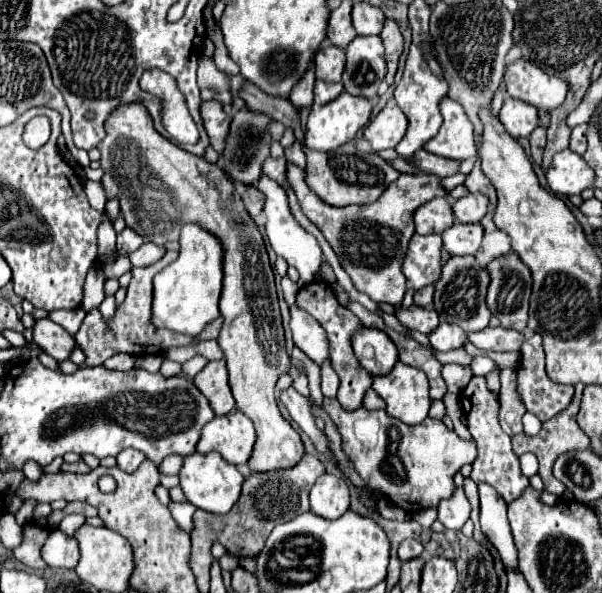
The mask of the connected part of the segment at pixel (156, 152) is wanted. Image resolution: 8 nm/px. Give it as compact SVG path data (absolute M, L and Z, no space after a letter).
M125 103L119 105L109 119L105 121L105 139L97 145L101 151L101 167L107 171L101 179L107 199L119 197L121 211L125 215L127 227L135 229L145 241L155 245L165 245L171 241L179 241L179 231L187 223L195 223L201 229L209 231L219 239L223 245L223 291L219 301L219 311L223 315L223 329L217 337L229 369L229 385L233 397L237 401L237 409L245 413L255 429L257 429L257 443L253 447L253 455L249 459L251 471L269 471L269 469L287 469L293 467L303 457L303 443L295 429L285 421L279 413L275 401L275 383L281 373L289 367L289 355L285 351L285 337L281 327L281 313L277 303L275 279L269 265L269 255L265 249L263 235L251 215L247 213L243 199L237 191L237 185L225 175L225 171L205 161L203 157L193 157L191 153L183 151L163 135L159 135L153 127L153 119L149 111L141 103Z

